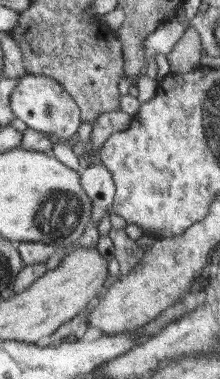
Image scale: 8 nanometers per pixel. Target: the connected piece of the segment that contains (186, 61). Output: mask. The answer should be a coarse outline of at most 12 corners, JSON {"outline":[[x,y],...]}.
{"outline":[[188,25],[166,56],[173,73],[200,67],[200,33]]}

